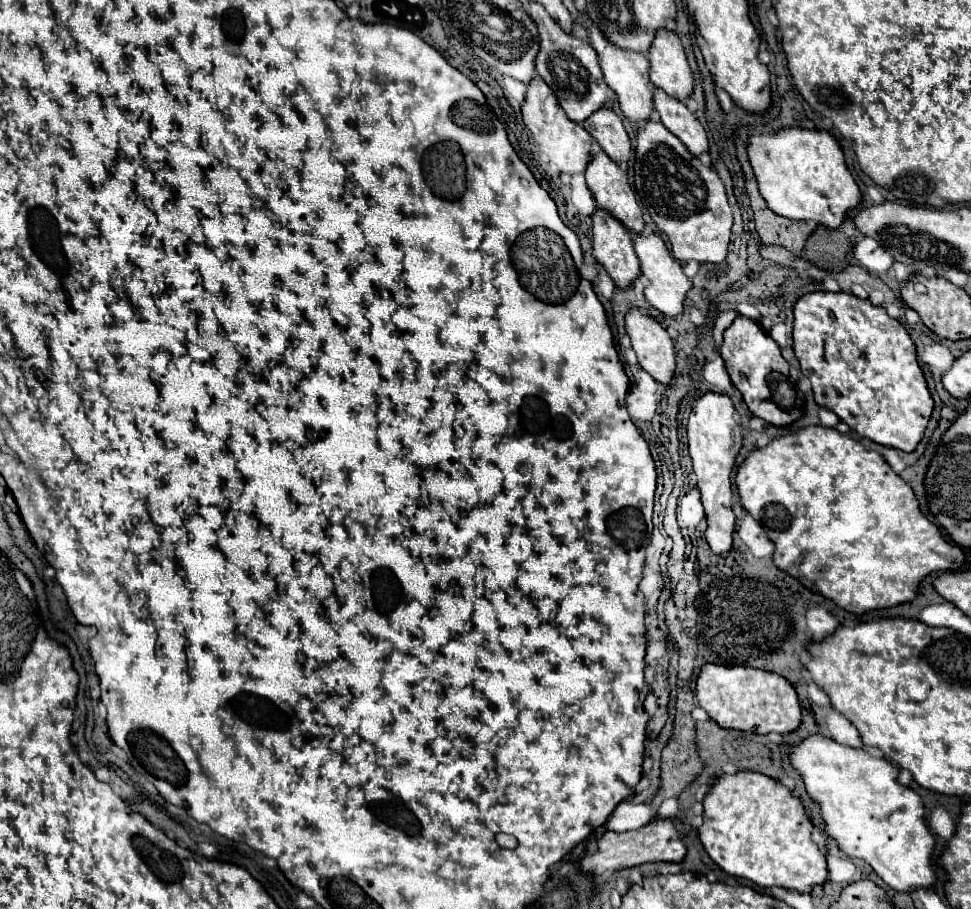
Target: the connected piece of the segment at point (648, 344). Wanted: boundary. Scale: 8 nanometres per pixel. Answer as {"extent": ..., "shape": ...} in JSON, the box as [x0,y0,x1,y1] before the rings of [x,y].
{"extent":[626,308,676,384],"shape":[[[630,308],[626,314],[626,332],[632,340],[638,364],[656,382],[670,384],[676,360],[674,344],[666,328],[650,314],[644,314],[640,308]]]}

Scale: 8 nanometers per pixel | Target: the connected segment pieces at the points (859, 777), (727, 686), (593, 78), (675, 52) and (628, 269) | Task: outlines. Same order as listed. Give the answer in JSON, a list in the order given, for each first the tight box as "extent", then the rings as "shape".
[{"extent":[790,734,936,892],"shape":[[[812,734],[794,746],[790,752],[790,764],[802,776],[804,788],[812,802],[820,806],[826,834],[836,840],[838,848],[846,856],[868,862],[874,872],[894,890],[912,892],[914,888],[934,886],[936,876],[930,866],[934,836],[924,824],[924,806],[920,796],[912,788],[898,782],[898,766],[882,756],[868,754],[864,748],[850,748],[820,734]]]},{"extent":[696,664,800,734],"shape":[[[704,664],[696,680],[698,706],[722,728],[734,728],[744,732],[768,734],[768,732],[792,732],[800,724],[800,704],[794,686],[778,676],[746,666],[716,666]]]},{"extent":[526,2,614,124],"shape":[[[528,2],[526,12],[536,22],[538,34],[540,34],[540,50],[538,50],[538,56],[536,56],[536,72],[554,90],[554,94],[556,94],[560,106],[564,108],[566,116],[572,122],[582,124],[592,112],[602,108],[610,96],[614,96],[612,88],[608,88],[608,84],[604,82],[604,74],[598,66],[596,50],[588,42],[580,40],[578,36],[564,32],[548,16],[548,12],[544,12],[544,8],[540,4]]]},{"extent":[648,28,692,100],"shape":[[[658,28],[648,50],[650,60],[650,82],[662,88],[666,94],[674,96],[676,100],[684,100],[692,92],[692,72],[680,44],[680,38],[668,30]]]},{"extent":[592,208,640,288],"shape":[[[602,208],[592,214],[592,254],[606,268],[618,288],[626,288],[640,274],[640,262],[626,226]]]}]

